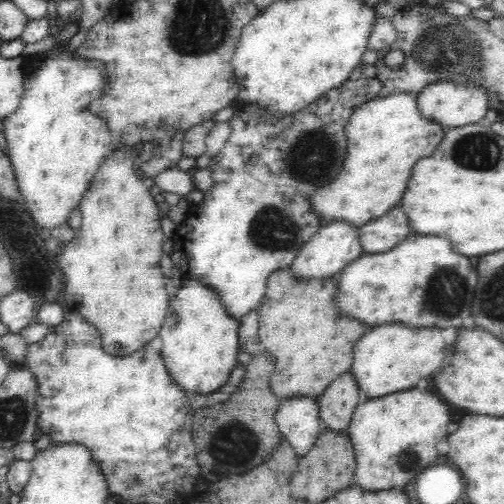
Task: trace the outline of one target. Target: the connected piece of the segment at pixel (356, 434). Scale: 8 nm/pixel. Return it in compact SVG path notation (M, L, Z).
M416 388L377 401L360 401L352 415L348 430L356 461L352 486L370 494L386 493L388 490L402 491L402 488L414 482L414 478L418 479L426 469L436 466L430 462L438 460L436 444L448 434L446 424L448 410L436 396L432 396L429 389L421 391Z

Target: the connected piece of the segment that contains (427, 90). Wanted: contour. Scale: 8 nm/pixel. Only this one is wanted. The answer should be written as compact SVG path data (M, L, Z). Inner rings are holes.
M435 83L426 86L418 95L414 96L418 117L428 124L435 124L442 130L464 128L485 122L488 112L488 102L482 91L455 86L450 83Z

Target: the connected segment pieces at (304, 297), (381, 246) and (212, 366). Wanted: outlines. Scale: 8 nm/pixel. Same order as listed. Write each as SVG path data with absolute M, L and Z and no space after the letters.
M288 272L270 276L268 288L257 306L259 314L260 353L266 353L273 361L273 371L269 377L270 392L280 403L296 398L317 398L325 388L350 370L353 359L353 346L356 339L366 330L362 325L347 318L338 318L333 309L336 278L322 282L296 282Z
M397 207L358 229L362 254L382 254L392 250L409 234L407 217Z
M183 277L181 286L175 294L170 295L166 316L163 320L159 336L162 339L160 358L170 380L188 397L202 396L211 401L214 394L227 382L232 367L237 363L237 356L240 351L238 342L238 322L231 321L221 309L216 296L205 286Z

